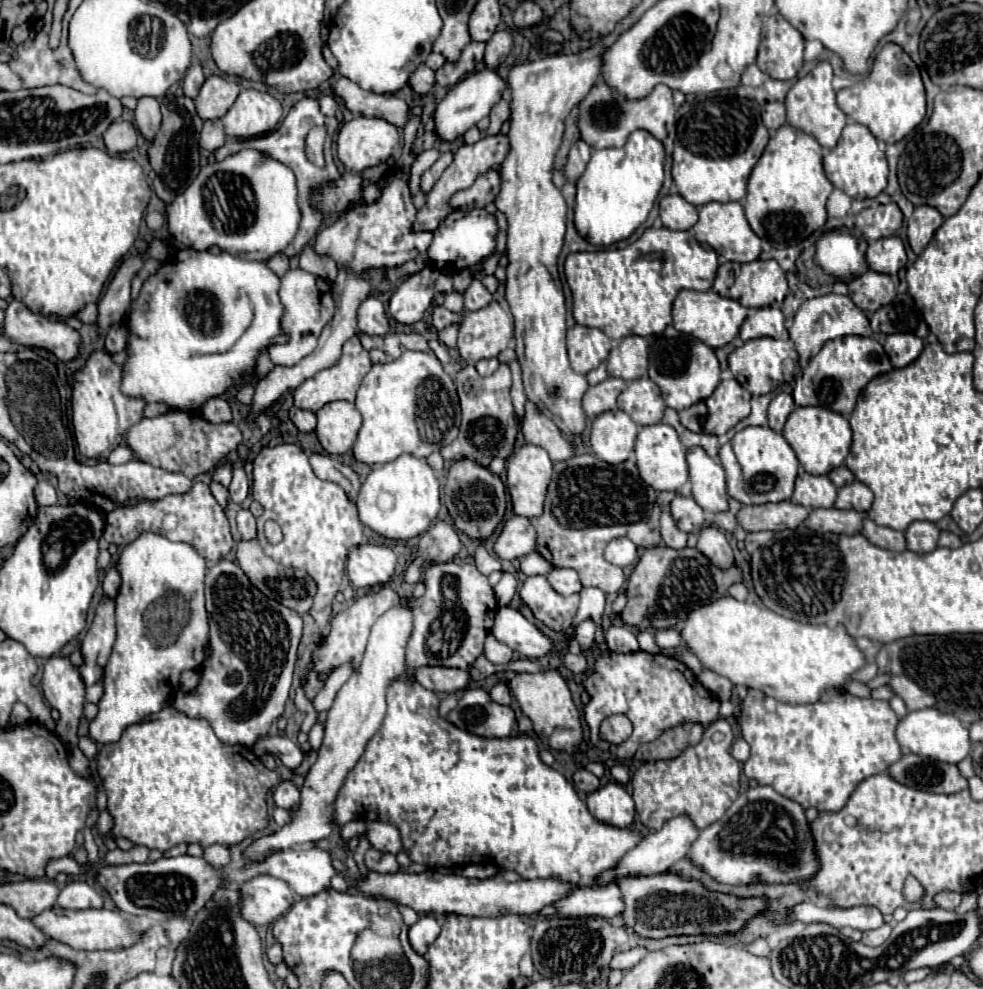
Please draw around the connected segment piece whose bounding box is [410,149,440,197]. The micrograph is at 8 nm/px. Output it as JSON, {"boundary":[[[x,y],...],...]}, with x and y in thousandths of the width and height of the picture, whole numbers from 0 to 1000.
{"boundary":[[[435,151],[431,155],[427,155],[419,167],[419,177],[417,177],[417,195],[419,199],[423,199],[427,195],[425,191],[425,185],[427,185],[427,177],[442,167],[442,163],[448,159],[448,153],[446,151]]]}

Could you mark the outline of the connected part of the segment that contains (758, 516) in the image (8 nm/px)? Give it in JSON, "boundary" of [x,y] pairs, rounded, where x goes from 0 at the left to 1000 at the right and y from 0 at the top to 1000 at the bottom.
{"boundary":[[[804,507],[793,509],[777,509],[777,511],[761,511],[753,513],[749,519],[751,531],[759,537],[796,537],[796,535],[810,535],[820,523],[824,515],[816,511],[808,511]]]}

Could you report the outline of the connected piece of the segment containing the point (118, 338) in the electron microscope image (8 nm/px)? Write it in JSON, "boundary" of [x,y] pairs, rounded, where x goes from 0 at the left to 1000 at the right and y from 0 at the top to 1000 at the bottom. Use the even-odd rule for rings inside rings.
{"boundary":[[[114,329],[110,333],[110,339],[106,343],[106,349],[108,349],[108,355],[114,359],[114,357],[122,357],[126,351],[128,351],[128,339],[130,339],[130,333],[126,329]]]}

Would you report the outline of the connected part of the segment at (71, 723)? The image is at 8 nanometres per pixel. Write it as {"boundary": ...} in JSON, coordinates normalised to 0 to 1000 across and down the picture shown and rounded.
{"boundary":[[[51,664],[49,670],[45,672],[43,697],[45,697],[45,705],[49,707],[49,713],[57,715],[61,719],[61,729],[57,731],[57,741],[71,759],[71,775],[77,782],[83,782],[85,786],[93,786],[92,769],[79,755],[79,731],[81,731],[83,719],[85,719],[85,689],[83,689],[79,674],[75,674],[69,664]]]}

